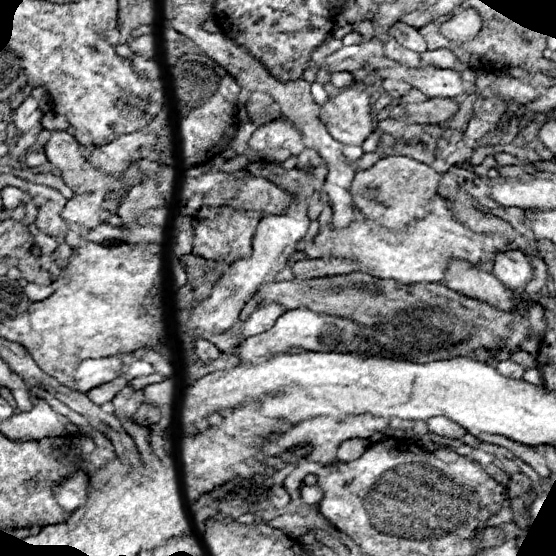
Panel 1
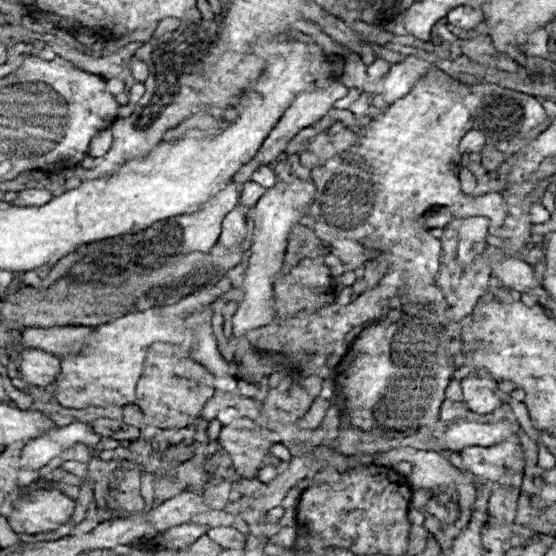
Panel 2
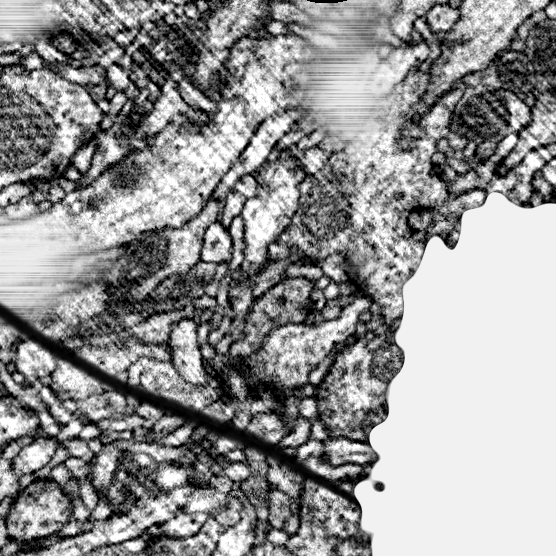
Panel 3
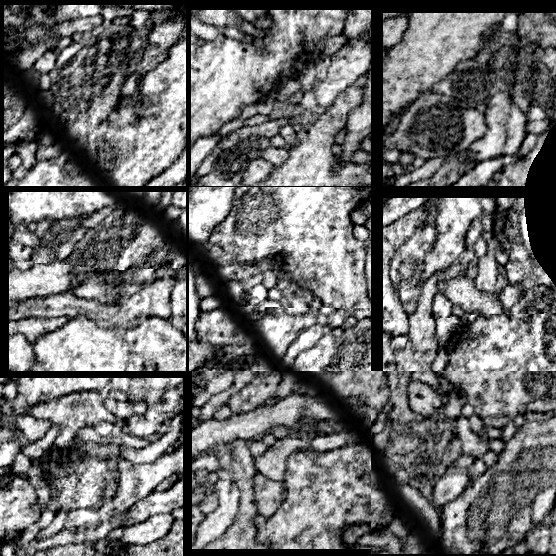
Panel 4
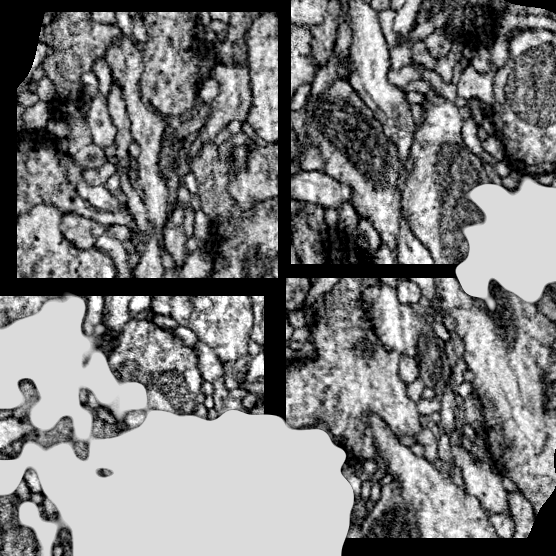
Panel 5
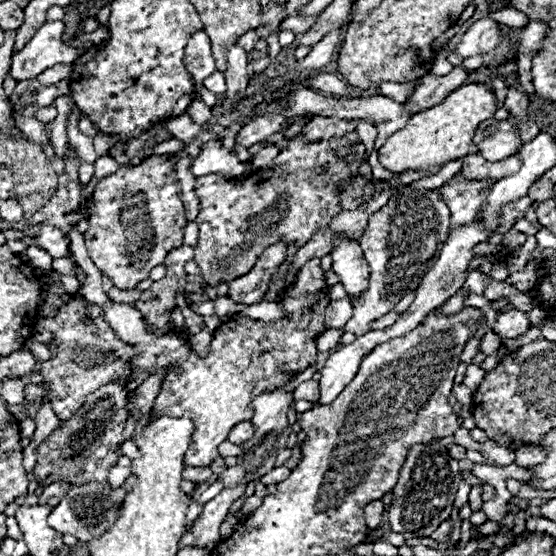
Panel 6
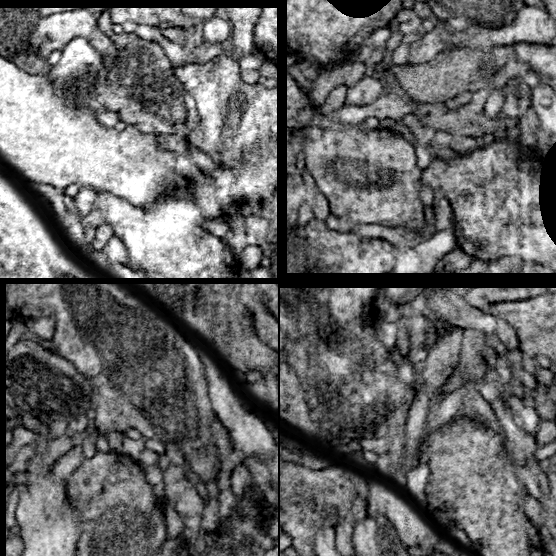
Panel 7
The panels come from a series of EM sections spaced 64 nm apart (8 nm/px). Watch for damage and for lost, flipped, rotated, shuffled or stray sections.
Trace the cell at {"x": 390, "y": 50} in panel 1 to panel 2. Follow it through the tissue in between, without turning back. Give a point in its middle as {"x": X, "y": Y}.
{"x": 217, "y": 519}

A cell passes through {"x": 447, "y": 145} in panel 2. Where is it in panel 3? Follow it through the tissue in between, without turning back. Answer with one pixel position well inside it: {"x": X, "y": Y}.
{"x": 360, "y": 203}

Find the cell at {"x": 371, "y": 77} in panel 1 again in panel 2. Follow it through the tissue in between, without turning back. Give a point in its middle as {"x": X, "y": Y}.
{"x": 178, "y": 511}

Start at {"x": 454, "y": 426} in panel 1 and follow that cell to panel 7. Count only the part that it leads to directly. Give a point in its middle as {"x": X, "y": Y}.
{"x": 184, "y": 494}

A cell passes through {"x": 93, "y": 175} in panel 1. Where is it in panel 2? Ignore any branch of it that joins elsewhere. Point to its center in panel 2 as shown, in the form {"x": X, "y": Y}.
{"x": 515, "y": 274}

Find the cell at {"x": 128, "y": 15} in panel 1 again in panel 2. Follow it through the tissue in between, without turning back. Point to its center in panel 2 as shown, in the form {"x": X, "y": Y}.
{"x": 465, "y": 434}

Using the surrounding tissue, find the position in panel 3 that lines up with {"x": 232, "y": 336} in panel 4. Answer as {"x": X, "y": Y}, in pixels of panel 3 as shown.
{"x": 233, "y": 377}

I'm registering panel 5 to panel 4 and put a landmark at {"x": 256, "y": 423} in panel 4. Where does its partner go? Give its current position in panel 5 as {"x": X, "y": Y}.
{"x": 152, "y": 240}

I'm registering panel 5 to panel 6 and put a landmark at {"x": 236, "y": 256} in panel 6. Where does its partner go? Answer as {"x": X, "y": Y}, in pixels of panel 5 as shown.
{"x": 235, "y": 315}

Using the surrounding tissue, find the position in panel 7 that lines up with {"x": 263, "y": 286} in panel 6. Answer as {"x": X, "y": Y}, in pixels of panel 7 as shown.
{"x": 263, "y": 300}

